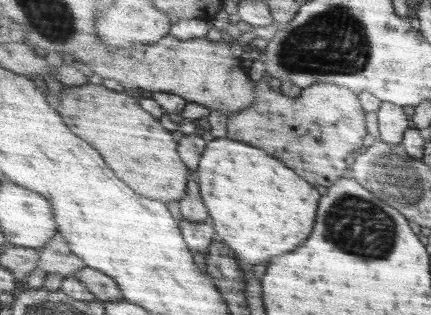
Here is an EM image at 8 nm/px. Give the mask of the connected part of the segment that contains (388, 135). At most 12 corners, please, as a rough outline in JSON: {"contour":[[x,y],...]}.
{"contour":[[386,101],[378,111],[379,140],[399,145],[409,130],[403,106]]}

